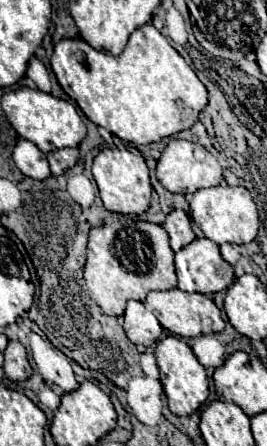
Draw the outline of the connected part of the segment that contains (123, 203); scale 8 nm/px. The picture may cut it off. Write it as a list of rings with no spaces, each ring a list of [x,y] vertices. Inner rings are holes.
[[[106,148],[94,158],[92,174],[98,184],[100,198],[102,198],[106,210],[118,212],[118,214],[128,214],[128,216],[142,216],[148,210],[150,198],[152,198],[152,184],[150,184],[150,176],[148,176],[148,166],[142,156],[132,154],[126,148],[124,150]]]

